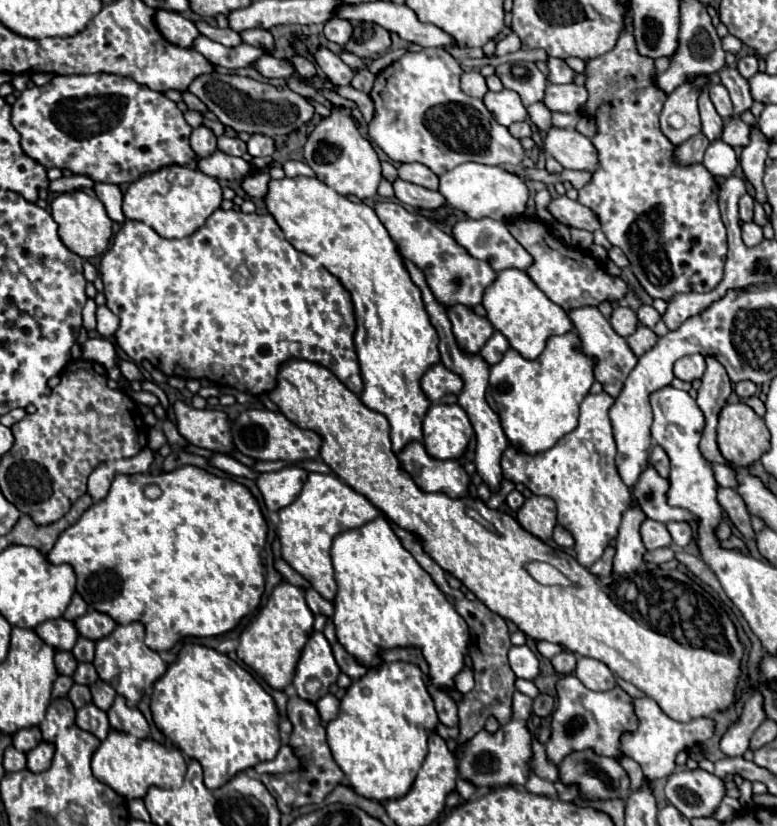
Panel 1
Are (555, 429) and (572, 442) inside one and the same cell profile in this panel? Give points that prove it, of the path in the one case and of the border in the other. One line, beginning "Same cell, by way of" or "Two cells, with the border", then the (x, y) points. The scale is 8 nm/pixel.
Two cells, with the border (508, 444), (518, 447), (523, 453), (528, 453), (529, 455), (536, 455), (551, 449), (567, 433), (578, 427), (580, 404), (590, 394)

